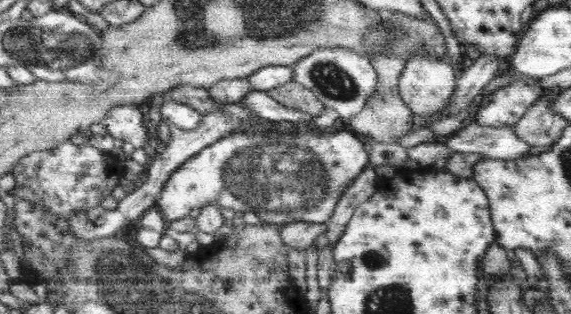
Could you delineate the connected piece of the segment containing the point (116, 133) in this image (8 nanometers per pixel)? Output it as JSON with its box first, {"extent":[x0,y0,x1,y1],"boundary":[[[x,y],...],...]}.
{"extent":[101,104,155,151],"boundary":[[[137,104],[113,106],[107,111],[101,123],[107,127],[109,135],[132,143],[135,148],[141,147],[152,151],[155,147],[154,140],[149,139],[149,132],[143,122],[143,114]]]}

